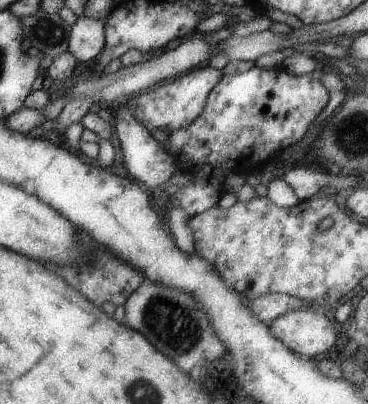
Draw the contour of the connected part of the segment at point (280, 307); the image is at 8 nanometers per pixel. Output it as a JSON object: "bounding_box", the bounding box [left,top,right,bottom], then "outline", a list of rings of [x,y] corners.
{"bounding_box":[248,293,313,326],"outline":[[[266,293],[266,295],[256,297],[249,301],[248,305],[250,305],[252,313],[267,326],[271,326],[274,319],[278,319],[290,311],[313,307],[310,301],[302,301],[300,297],[277,293]]]}

